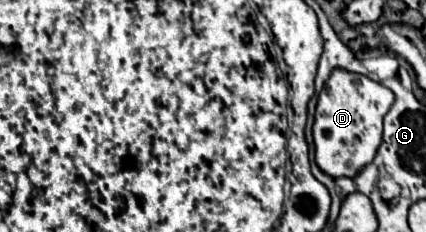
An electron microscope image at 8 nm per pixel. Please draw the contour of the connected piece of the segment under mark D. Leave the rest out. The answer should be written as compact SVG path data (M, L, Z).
M332 71L320 93L314 121L316 163L330 177L354 179L378 153L382 143L382 121L394 103L392 91L384 85L348 71Z

